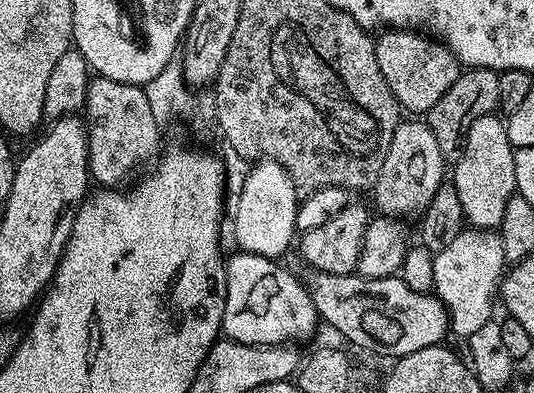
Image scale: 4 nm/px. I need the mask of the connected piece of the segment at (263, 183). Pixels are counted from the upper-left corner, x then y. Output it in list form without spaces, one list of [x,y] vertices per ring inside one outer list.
[[[275,161],[257,162],[248,172],[246,185],[242,185],[242,197],[238,197],[234,205],[236,216],[232,219],[232,231],[236,234],[235,246],[241,251],[279,260],[297,238],[297,206],[298,192],[288,170]]]

